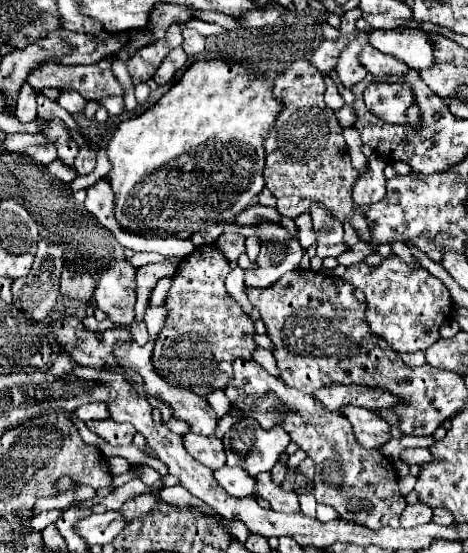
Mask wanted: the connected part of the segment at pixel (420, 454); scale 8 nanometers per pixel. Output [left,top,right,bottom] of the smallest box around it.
[401,448,433,464]

